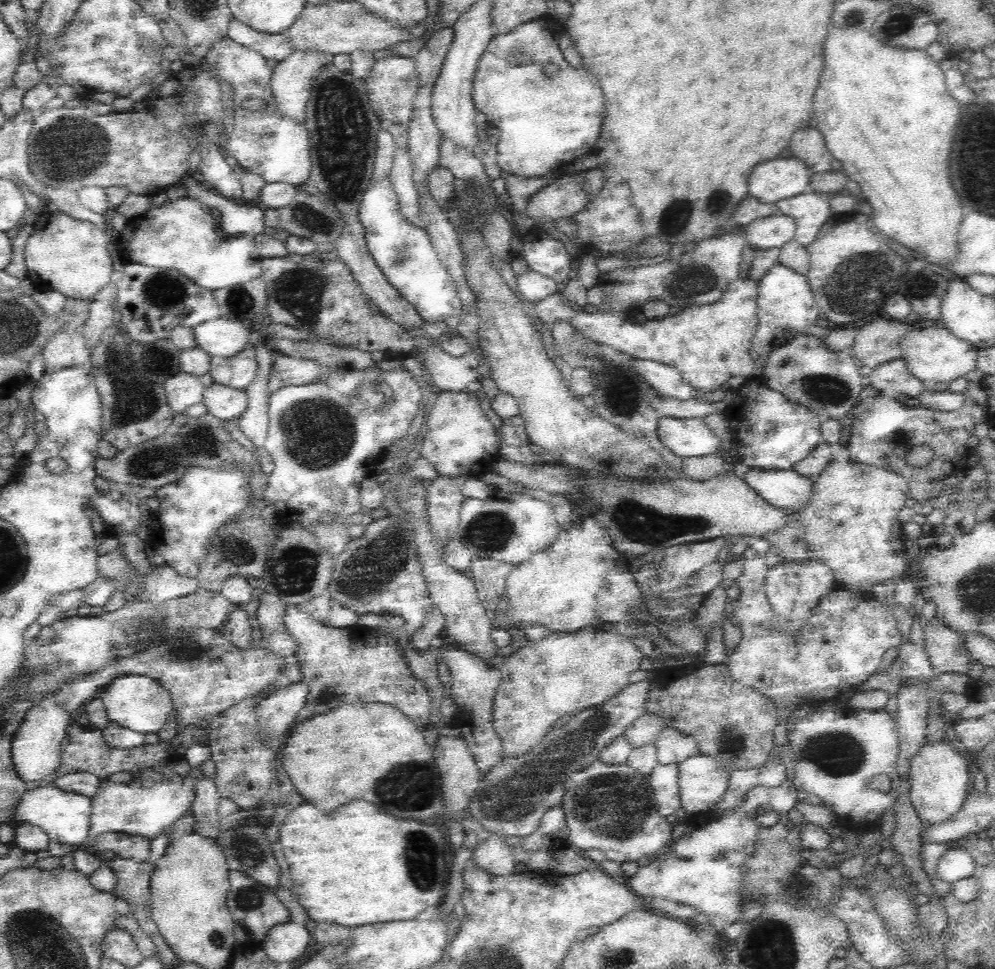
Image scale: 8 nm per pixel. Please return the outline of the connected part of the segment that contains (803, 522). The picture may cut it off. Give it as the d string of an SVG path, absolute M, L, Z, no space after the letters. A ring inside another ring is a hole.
M842 448L833 454L831 462L823 472L812 479L813 495L810 500L800 506L799 510L784 511L791 521L786 527L760 538L768 539L771 547L788 561L806 562L818 559L826 563L834 573L834 581L838 590L844 590L853 598L865 601L876 586L882 582L890 582L906 576L909 558L905 549L903 523L898 520L898 512L909 505L909 485L906 479L893 470L852 462L850 451Z

